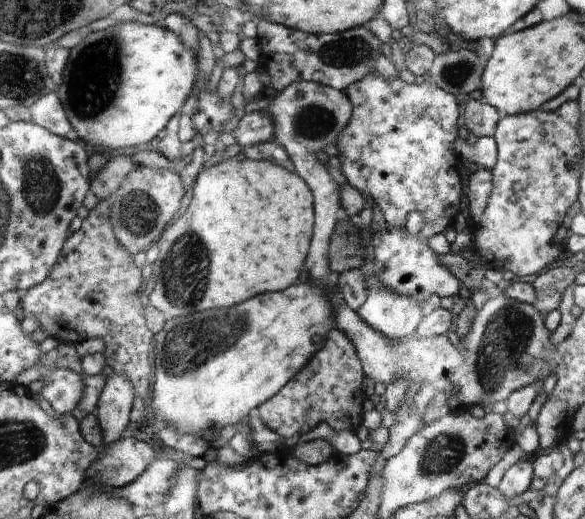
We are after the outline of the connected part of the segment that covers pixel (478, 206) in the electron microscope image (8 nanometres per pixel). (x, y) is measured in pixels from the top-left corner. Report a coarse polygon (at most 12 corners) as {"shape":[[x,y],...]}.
{"shape":[[484,168],[469,175],[466,199],[473,222],[487,208],[493,175]]}

